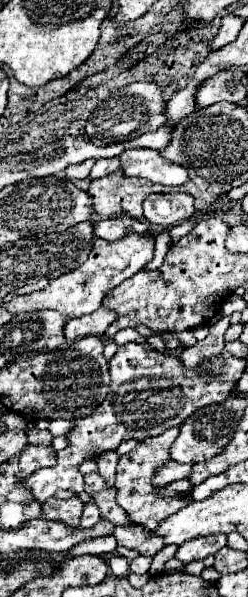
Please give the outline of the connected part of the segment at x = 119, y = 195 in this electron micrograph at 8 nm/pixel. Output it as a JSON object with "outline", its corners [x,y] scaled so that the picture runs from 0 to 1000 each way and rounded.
{"outline":[[[488,283],[431,293],[431,296],[407,296],[407,300],[383,300],[367,303],[367,317],[351,317],[351,323],[367,320],[367,333],[375,333],[375,343],[383,343],[383,357],[407,360],[407,367],[448,367],[448,363],[488,363],[488,360],[512,360],[528,367],[569,367],[569,343],[585,337],[585,330],[601,323],[673,323],[681,313],[657,313],[657,310],[625,310],[593,300],[528,300],[528,296],[496,296],[488,293]]]}

